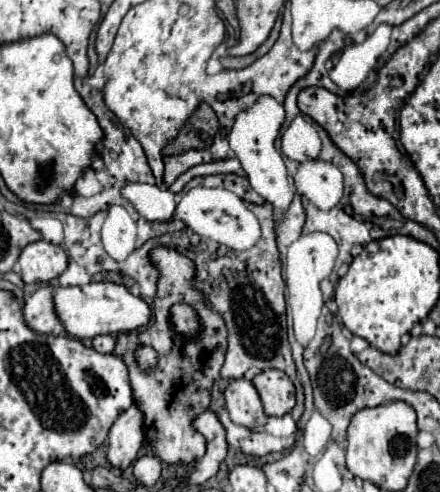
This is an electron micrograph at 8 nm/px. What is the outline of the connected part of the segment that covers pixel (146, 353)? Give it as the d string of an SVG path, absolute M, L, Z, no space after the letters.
M138 346L136 362L140 370L156 370L156 350L152 350L152 346Z

